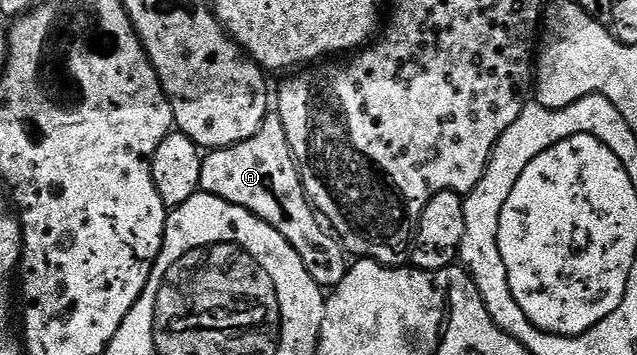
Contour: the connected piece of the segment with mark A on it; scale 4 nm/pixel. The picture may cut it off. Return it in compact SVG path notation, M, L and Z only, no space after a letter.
M269 114L254 137L238 145L209 150L203 161L200 178L203 194L222 197L278 229L304 258L310 277L314 277L321 289L335 289L341 283L348 272L350 258L343 245L328 235L327 229L316 220L316 211L308 204L309 192L304 186L302 167L294 154L292 140L286 137L286 125L282 125L279 114Z

